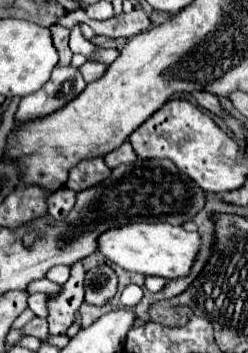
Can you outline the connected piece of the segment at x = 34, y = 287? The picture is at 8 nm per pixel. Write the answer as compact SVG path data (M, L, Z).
M43 278L43 279L31 282L28 285L27 293L29 295L35 294L35 293L44 293L46 295L50 295L50 294L58 292L60 288L61 288L60 285L51 282L47 278Z

